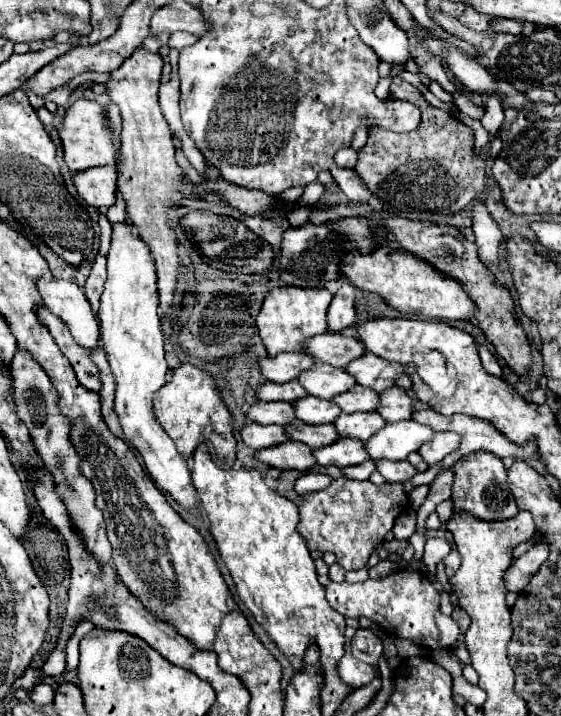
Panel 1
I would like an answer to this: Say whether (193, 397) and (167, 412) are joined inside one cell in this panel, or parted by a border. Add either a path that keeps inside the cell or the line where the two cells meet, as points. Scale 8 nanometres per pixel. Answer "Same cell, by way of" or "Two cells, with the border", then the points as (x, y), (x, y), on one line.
Same cell, by way of (184, 406)

